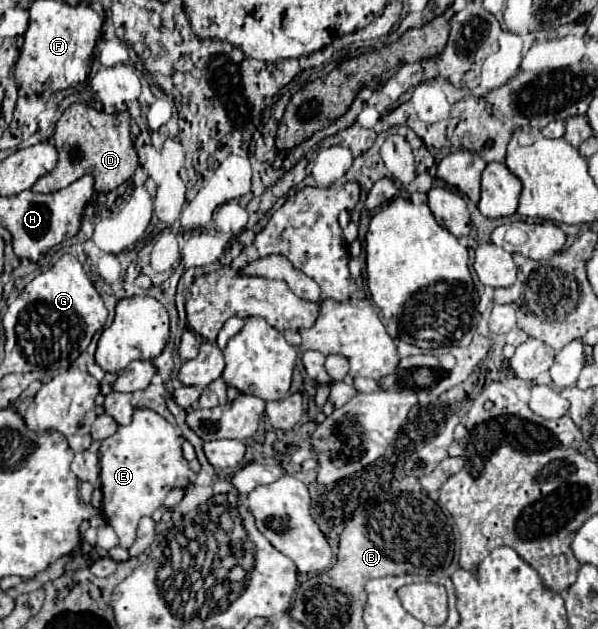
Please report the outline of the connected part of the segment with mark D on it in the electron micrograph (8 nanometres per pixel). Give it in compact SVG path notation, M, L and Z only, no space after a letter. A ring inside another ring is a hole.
M71 104L55 124L53 138L55 138L55 148L59 152L59 162L53 168L53 172L49 172L47 176L39 178L33 184L31 188L33 192L41 192L41 194L57 192L69 186L71 182L75 182L77 178L81 178L83 174L91 174L95 178L97 192L111 192L123 182L127 182L137 168L137 152L129 136L127 114L123 114L119 122L117 116L97 112L83 104Z

